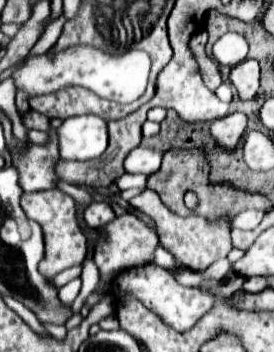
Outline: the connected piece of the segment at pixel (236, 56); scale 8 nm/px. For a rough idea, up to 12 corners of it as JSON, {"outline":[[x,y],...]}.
{"outline":[[226,33],[213,45],[214,59],[235,66],[249,46],[238,33]]}

